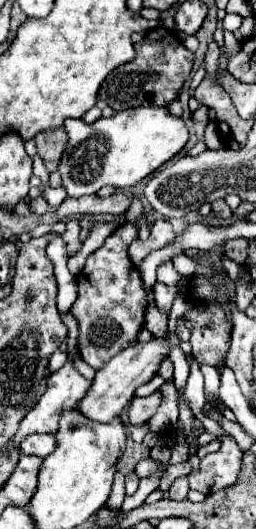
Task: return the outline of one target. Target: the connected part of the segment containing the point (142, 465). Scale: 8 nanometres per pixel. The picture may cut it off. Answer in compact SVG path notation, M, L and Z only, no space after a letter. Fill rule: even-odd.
M142 460L142 462L138 462L136 464L136 468L134 468L134 472L138 474L138 478L146 478L146 476L150 476L150 474L154 474L154 472L158 472L160 476L166 472L166 468L160 468L154 460Z

